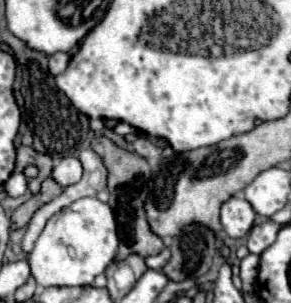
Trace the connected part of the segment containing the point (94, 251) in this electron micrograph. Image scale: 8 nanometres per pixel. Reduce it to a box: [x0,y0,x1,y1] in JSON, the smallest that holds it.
[27,198,117,286]

